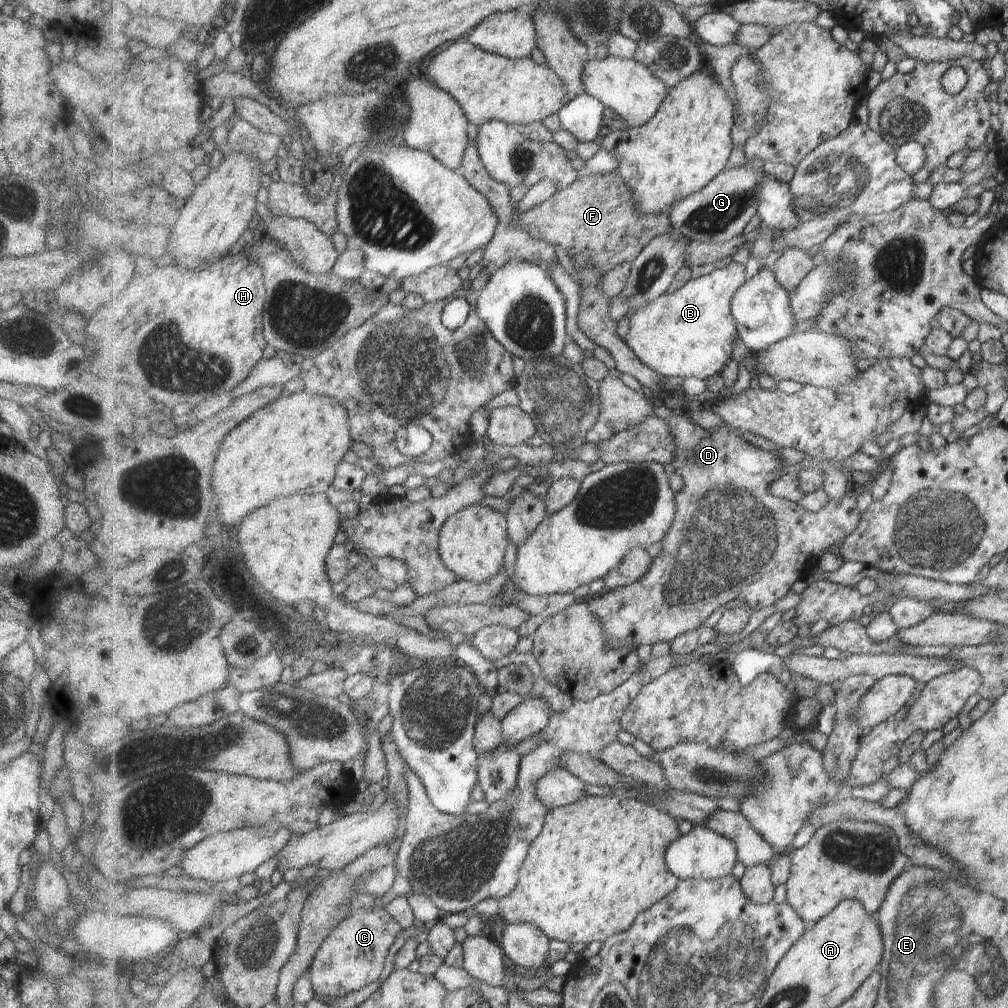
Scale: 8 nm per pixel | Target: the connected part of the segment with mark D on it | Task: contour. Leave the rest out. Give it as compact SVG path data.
M675 413L665 419L671 429L676 444L672 465L676 474L679 474L684 481L682 490L675 497L677 512L673 526L662 540L660 553L653 559L649 570L642 579L639 579L637 583L625 585L615 590L604 590L587 600L591 610L600 618L602 627L604 628L606 644L611 647L614 646L615 649L631 646L637 649L638 646L652 646L653 644L657 644L657 642L673 642L678 636L701 628L702 624L705 624L705 620L719 606L725 606L725 604L729 604L735 598L745 601L752 611L760 611L770 607L772 604L775 604L775 601L785 598L791 592L789 590L791 590L791 586L797 580L807 579L809 574L811 574L811 570L819 564L819 556L825 550L829 551L829 548L833 548L835 544L842 543L849 535L853 535L862 518L863 512L857 507L857 491L854 486L849 485L844 496L838 501L835 499L829 500L827 505L815 512L806 510L797 501L780 498L769 492L769 484L773 480L781 478L781 475L784 474L783 466L788 465L778 454L763 450L763 448L751 444L751 442L743 439L737 431L734 431L734 429L727 425L706 429Z

